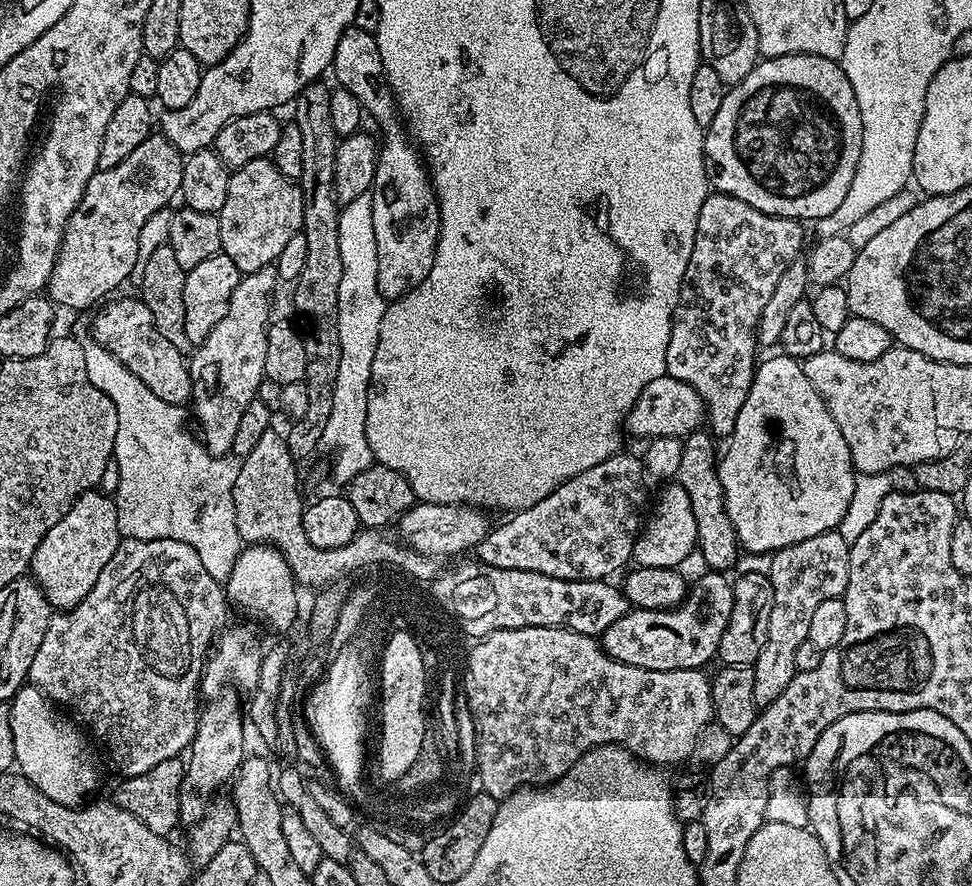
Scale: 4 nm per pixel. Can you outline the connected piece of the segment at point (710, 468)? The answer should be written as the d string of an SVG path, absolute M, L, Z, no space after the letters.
M697 430L683 437L682 462L679 463L675 479L690 494L690 506L694 522L698 526L696 543L698 556L708 563L709 569L727 573L728 567L736 560L738 541L736 531L730 522L730 514L724 505L724 487L718 471L718 452L712 449L713 437L707 431Z

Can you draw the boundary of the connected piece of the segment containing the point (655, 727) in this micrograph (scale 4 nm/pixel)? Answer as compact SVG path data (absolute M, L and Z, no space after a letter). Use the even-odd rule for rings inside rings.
M526 626L514 630L494 630L486 637L477 639L472 648L472 653L466 656L466 667L462 672L462 696L468 699L466 711L472 717L473 730L476 734L476 766L475 775L480 775L479 787L486 794L490 794L497 802L504 799L520 788L533 786L547 786L553 780L562 778L578 758L582 758L591 748L599 744L618 744L628 749L639 760L653 766L664 764L680 764L687 756L691 757L696 750L696 739L702 728L711 723L713 719L713 698L711 679L699 668L666 670L648 670L639 666L627 665L625 662L616 661L610 654L603 651L601 641L595 636L583 636L572 632L568 628L547 628L546 626ZM533 716L536 724L531 724L528 719Z

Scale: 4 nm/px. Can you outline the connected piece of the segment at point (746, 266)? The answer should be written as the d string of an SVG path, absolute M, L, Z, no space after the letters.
M713 191L706 202L702 202L694 250L680 283L680 297L672 311L670 342L666 346L666 373L698 390L703 398L708 428L713 437L720 436L724 440L732 435L738 413L746 402L746 394L750 394L758 367L756 327L766 302L770 302L770 294L774 294L774 286L778 286L778 278L782 278L793 260L801 255L804 228L801 221L754 210L754 206L725 192Z

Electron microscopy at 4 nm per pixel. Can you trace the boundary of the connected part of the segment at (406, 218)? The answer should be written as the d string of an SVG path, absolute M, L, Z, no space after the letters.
M355 26L348 28L342 38L338 38L338 50L334 50L330 72L336 75L335 83L350 90L365 113L373 116L385 132L378 148L370 195L374 206L374 239L378 241L378 290L385 301L391 302L414 290L426 274L430 274L440 237L436 191L432 188L423 155L398 115L388 80L384 77L375 35Z

